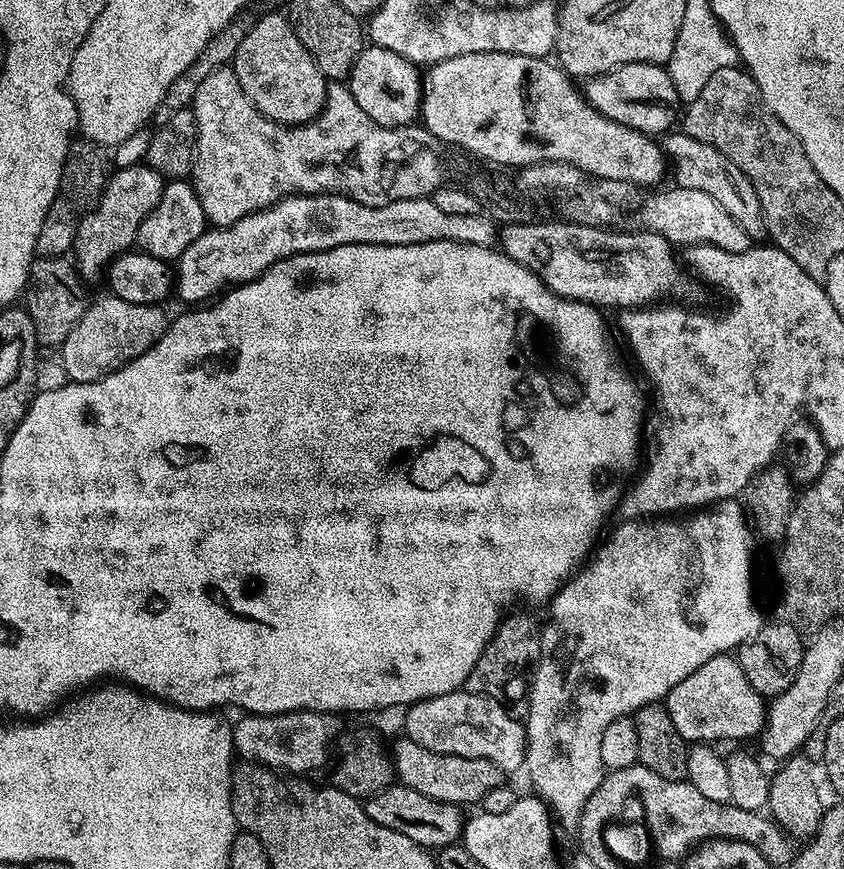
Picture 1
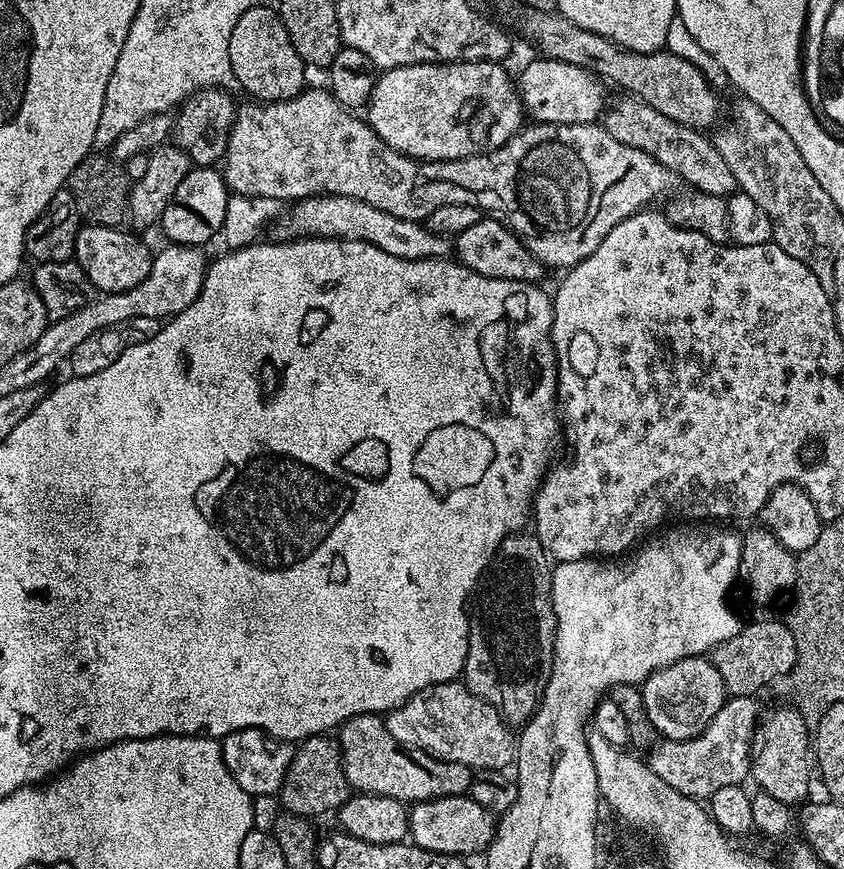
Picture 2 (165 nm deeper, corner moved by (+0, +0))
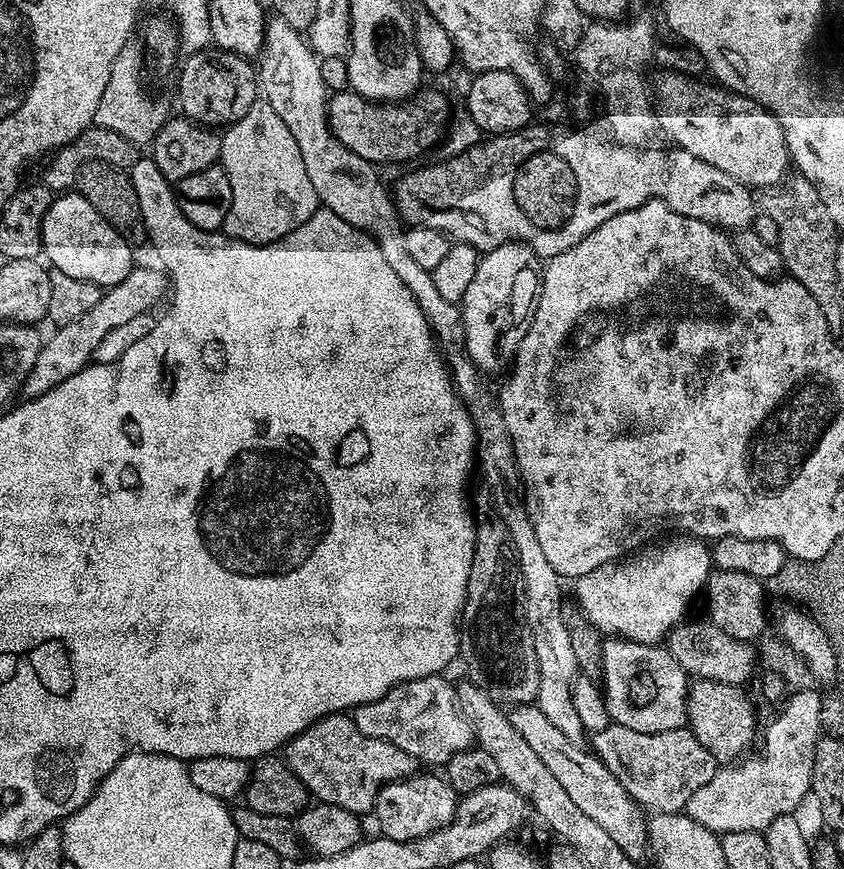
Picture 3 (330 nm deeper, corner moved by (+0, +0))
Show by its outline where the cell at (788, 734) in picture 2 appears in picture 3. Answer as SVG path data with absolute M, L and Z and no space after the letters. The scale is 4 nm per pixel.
M696 678L691 681L686 724L718 762L739 761L747 753L744 751L751 746L752 739L755 736L757 739L756 708L744 690L743 687L734 684L723 684L713 680Z

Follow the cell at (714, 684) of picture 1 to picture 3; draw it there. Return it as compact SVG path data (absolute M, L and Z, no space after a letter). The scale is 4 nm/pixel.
M623 638L604 640L602 691L611 723L639 732L661 732L685 727L688 719L690 677L667 647Z

